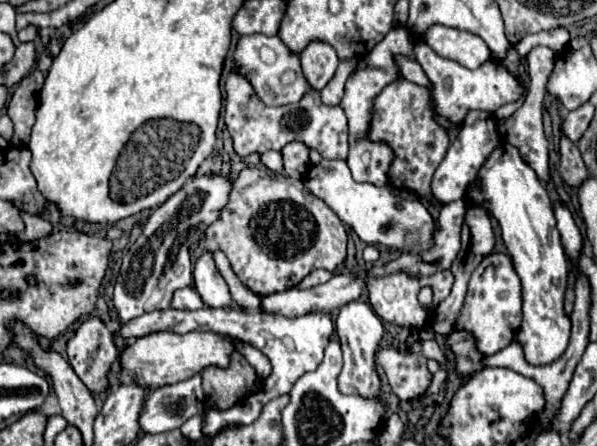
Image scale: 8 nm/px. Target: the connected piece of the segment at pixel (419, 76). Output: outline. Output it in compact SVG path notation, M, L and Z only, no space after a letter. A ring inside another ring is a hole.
M399 56L397 62L399 62L399 68L401 68L403 76L405 76L409 82L415 82L415 84L419 84L419 86L425 86L427 90L433 88L431 82L429 82L429 78L427 78L427 74L423 72L423 68L421 68L417 62L405 60L405 56Z

